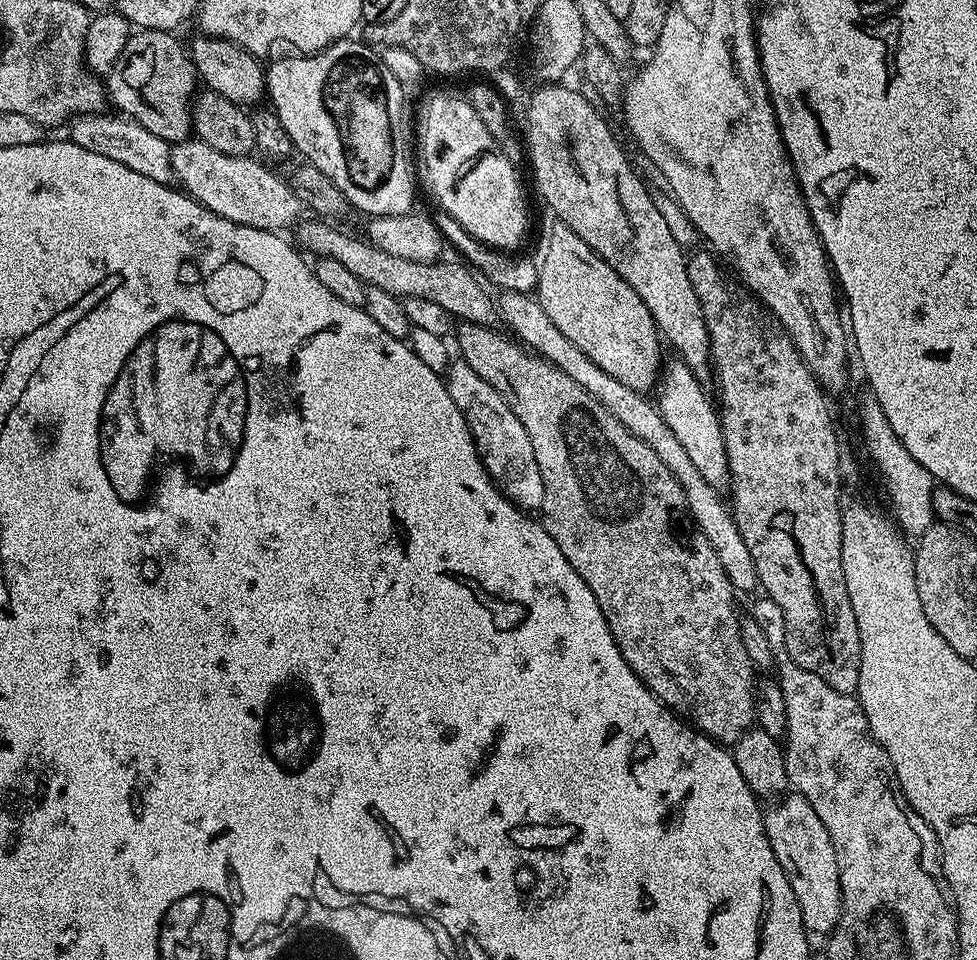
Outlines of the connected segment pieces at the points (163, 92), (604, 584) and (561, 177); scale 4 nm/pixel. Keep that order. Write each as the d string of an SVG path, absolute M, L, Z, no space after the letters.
M153 28L133 31L129 36L118 62L114 62L106 77L106 96L116 103L115 111L130 120L137 120L150 134L167 140L169 144L183 144L194 132L194 97L198 92L198 77L189 49L175 40L172 32L159 32Z
M460 322L455 325L456 344L460 347L459 359L470 366L494 390L502 394L506 406L514 410L514 418L526 426L526 434L530 434L530 446L534 446L534 459L538 461L538 470L542 470L542 486L544 487L544 506L542 509L542 523L544 529L558 542L558 550L566 554L566 562L574 566L578 578L590 586L590 594L594 594L594 602L602 610L602 618L606 618L606 626L610 626L610 634L630 670L644 683L661 704L667 704L673 712L679 714L687 723L695 726L704 735L712 737L713 740L724 746L735 744L736 740L753 727L754 715L752 707L753 681L748 681L748 669L750 663L747 658L746 650L743 649L742 638L740 637L740 621L738 614L732 610L732 584L733 581L723 572L722 564L718 560L718 554L703 538L696 538L692 548L688 544L683 544L676 537L676 532L672 529L672 512L676 507L683 505L684 494L680 489L679 482L672 477L670 470L662 464L658 455L644 441L640 441L622 424L610 414L606 407L602 406L590 396L570 374L562 374L555 364L549 364L540 356L533 354L526 348L510 339L507 335L502 336L495 332L497 329L492 326L482 324L470 324Z
M547 86L541 92L537 116L526 126L526 156L530 164L532 160L532 176L541 198L556 211L553 212L555 219L570 226L570 230L574 230L574 234L578 234L578 238L582 238L582 242L599 254L632 287L634 294L646 302L646 310L650 310L659 335L676 347L682 363L694 375L707 377L708 368L710 372L708 327L698 294L694 294L694 286L690 286L689 257L684 256L685 249L674 238L670 226L666 226L666 218L662 218L653 193L648 193L647 186L632 169L627 154L620 149L611 126L600 117L599 110L582 93L560 87L564 86Z

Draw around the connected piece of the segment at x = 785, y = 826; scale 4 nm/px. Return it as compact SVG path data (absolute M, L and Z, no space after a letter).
M792 794L785 802L780 816L765 815L764 829L790 882L790 890L794 890L794 898L798 898L798 910L802 910L805 929L812 934L831 933L840 917L840 875L834 846L822 818L814 814L814 806L810 806L804 796Z

